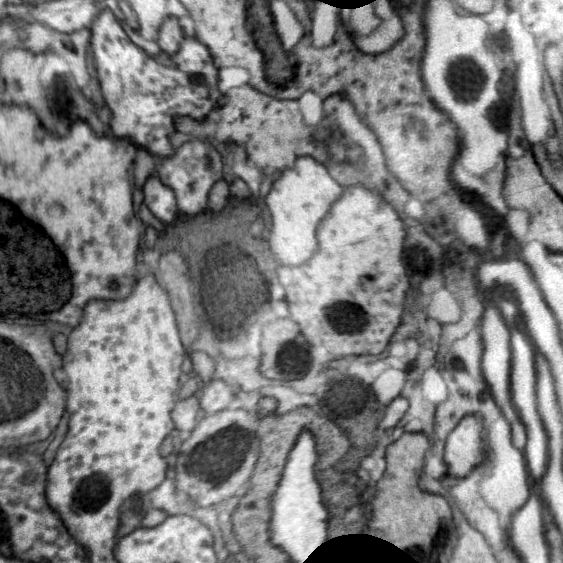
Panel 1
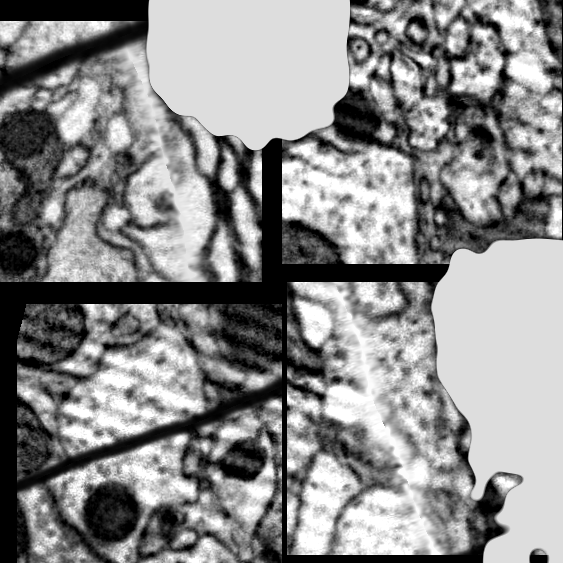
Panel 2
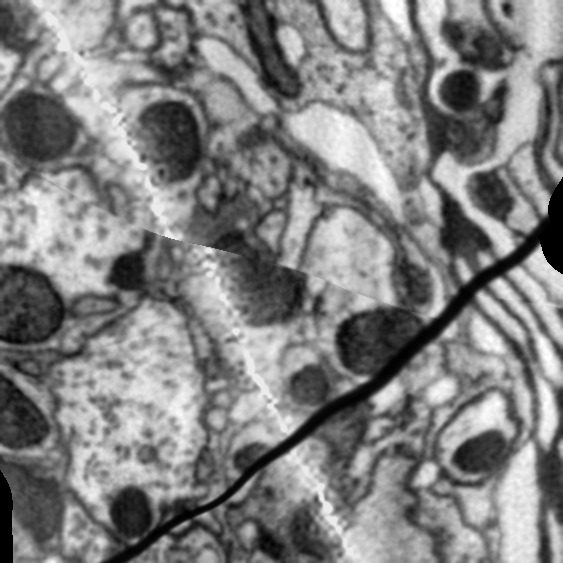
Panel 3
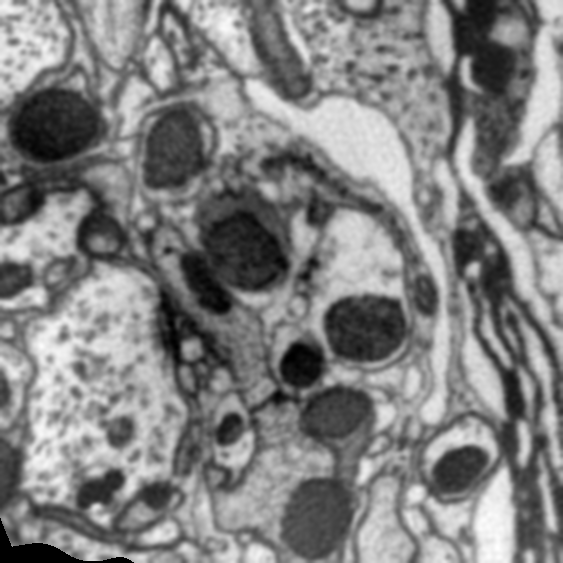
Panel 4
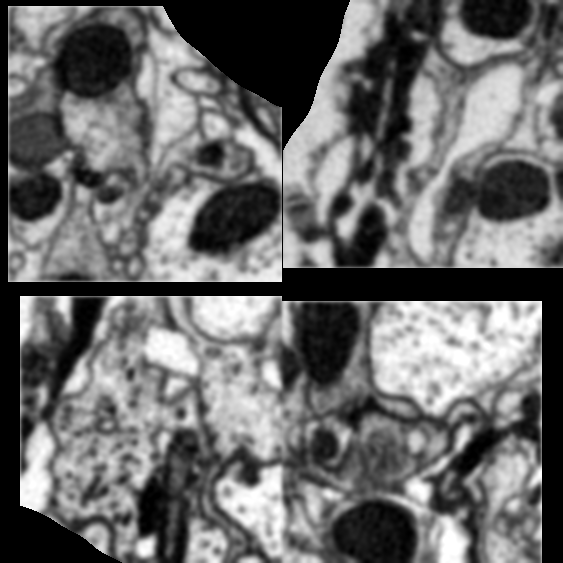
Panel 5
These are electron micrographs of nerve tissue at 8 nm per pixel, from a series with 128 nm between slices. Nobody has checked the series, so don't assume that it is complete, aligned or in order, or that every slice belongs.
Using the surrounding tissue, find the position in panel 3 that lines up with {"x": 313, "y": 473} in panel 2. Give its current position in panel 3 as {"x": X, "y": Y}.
{"x": 291, "y": 186}

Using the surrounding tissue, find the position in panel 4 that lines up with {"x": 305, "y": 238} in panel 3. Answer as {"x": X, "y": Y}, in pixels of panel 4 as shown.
{"x": 323, "y": 233}

